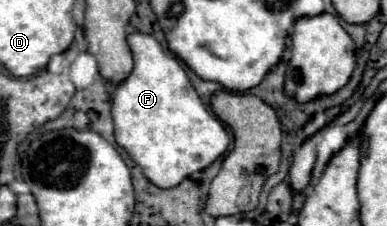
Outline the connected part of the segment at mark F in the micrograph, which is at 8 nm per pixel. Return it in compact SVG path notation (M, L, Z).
M132 32L128 44L134 56L134 70L114 90L112 118L116 142L152 184L174 188L184 178L218 160L228 150L230 140L221 121L202 104L178 58L166 54L150 34Z

